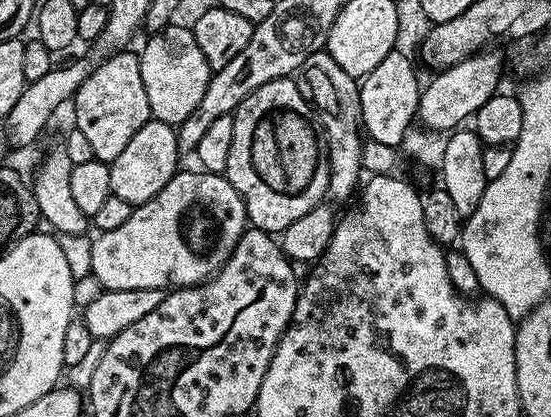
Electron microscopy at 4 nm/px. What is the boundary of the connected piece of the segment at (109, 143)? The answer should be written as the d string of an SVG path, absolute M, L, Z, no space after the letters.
M129 49L118 51L116 55L100 60L94 66L91 77L87 77L87 81L83 81L83 85L79 85L79 89L73 94L71 100L73 119L77 122L74 123L75 129L79 133L83 133L83 137L87 137L87 142L91 144L93 158L101 163L113 163L115 157L119 157L119 153L123 153L127 141L131 141L131 137L135 137L135 133L139 133L139 129L143 129L143 125L148 123L151 118L147 89L143 89L141 61L134 52L133 55L131 52L132 50Z

